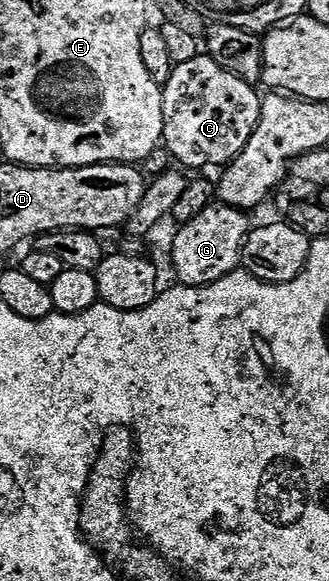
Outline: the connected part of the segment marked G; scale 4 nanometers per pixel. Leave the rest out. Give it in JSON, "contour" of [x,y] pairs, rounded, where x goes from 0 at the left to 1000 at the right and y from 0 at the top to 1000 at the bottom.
{"contour":[[[678,353],[632,355],[574,384],[556,386],[550,396],[523,411],[523,460],[550,489],[574,494],[614,494],[623,487],[657,487],[666,480],[690,480],[733,458],[729,432],[742,427],[742,411],[760,396],[757,372],[739,363]]]}

